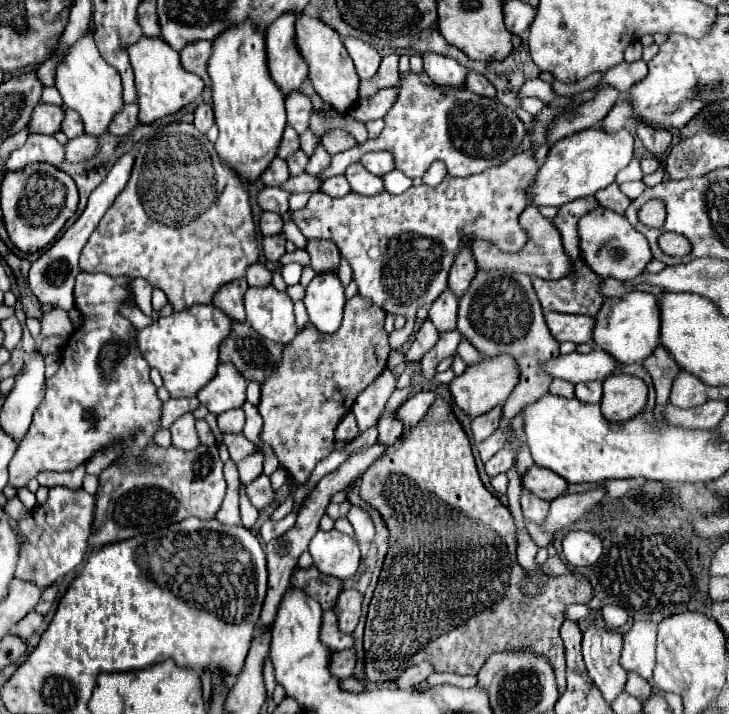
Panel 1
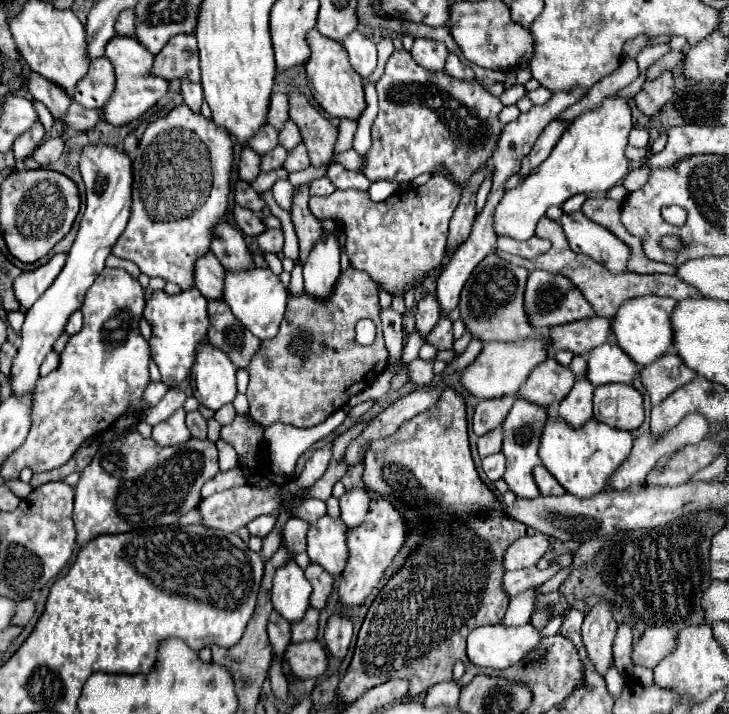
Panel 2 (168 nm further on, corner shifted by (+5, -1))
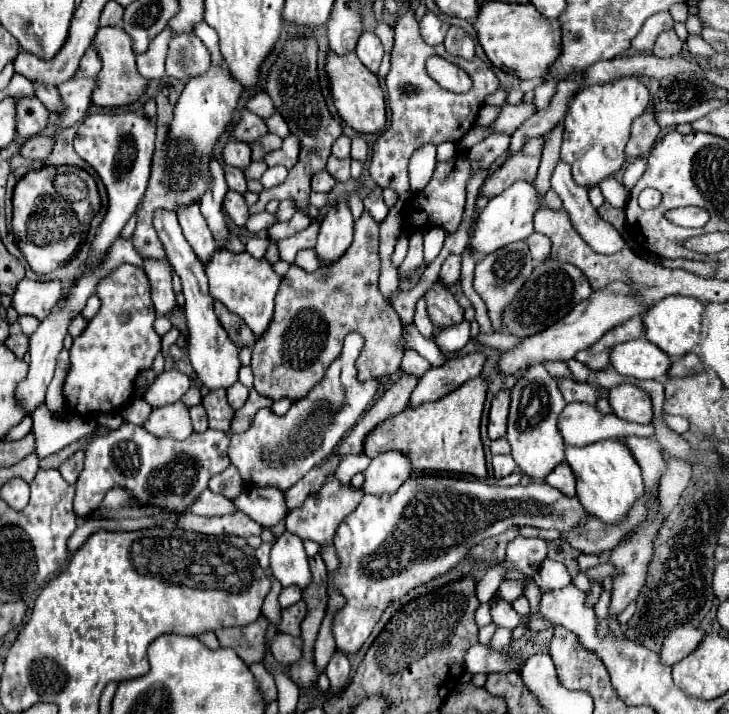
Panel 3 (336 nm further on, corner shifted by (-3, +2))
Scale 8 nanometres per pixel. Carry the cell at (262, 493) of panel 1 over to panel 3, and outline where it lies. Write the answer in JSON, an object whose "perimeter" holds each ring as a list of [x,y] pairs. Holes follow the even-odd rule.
{"perimeter":[[[204,490],[192,504],[192,514],[200,514],[200,516],[222,516],[232,512],[236,512],[232,500],[224,498],[222,494],[214,494],[212,490]]]}

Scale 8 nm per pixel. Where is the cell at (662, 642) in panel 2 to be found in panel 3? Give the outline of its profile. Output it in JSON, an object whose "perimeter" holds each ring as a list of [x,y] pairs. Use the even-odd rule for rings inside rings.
{"perimeter":[[[680,626],[674,632],[670,632],[662,644],[662,652],[660,658],[664,660],[664,664],[672,666],[676,662],[680,662],[682,658],[686,658],[688,654],[692,654],[700,642],[704,640],[706,632],[698,630],[694,626]]]}

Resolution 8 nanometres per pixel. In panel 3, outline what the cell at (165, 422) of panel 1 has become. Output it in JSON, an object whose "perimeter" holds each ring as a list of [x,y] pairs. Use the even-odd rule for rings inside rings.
{"perimeter":[[[164,370],[162,374],[156,376],[152,384],[146,386],[144,400],[154,408],[164,404],[174,404],[184,396],[188,386],[190,386],[190,380],[186,374],[178,370]]]}

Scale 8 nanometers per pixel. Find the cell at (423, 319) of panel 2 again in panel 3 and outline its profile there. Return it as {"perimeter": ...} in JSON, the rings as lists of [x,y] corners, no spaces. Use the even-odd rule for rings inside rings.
{"perimeter":[[[450,254],[450,256],[444,260],[444,264],[442,264],[440,282],[442,282],[444,286],[448,286],[448,284],[458,282],[458,278],[460,278],[460,256]]]}

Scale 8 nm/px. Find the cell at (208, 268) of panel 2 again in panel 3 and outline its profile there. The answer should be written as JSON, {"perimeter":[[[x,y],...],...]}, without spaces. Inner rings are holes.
{"perimeter":[[[198,204],[180,206],[180,208],[176,208],[176,214],[178,214],[180,226],[182,226],[184,236],[190,242],[192,250],[196,252],[196,256],[200,256],[202,262],[206,262],[208,256],[212,256],[212,252],[216,250],[216,242],[214,242],[210,228],[206,226],[204,216],[200,214]]]}

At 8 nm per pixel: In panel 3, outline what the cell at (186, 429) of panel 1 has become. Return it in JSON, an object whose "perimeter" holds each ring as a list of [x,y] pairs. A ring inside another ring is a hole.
{"perimeter":[[[184,402],[152,408],[148,420],[142,426],[156,436],[172,436],[174,440],[184,440],[194,432]]]}

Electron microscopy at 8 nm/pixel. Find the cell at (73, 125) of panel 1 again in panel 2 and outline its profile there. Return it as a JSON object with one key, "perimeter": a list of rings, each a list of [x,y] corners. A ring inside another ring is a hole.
{"perimeter":[[[32,73],[28,79],[28,89],[36,101],[40,101],[48,107],[54,121],[64,121],[64,115],[66,115],[72,99],[68,99],[68,95],[64,95],[64,91],[60,91],[60,87],[56,87],[54,83],[48,83],[48,79],[40,79],[40,75]]]}

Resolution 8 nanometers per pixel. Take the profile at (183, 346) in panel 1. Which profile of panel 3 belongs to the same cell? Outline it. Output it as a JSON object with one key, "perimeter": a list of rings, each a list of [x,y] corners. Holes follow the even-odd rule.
{"perimeter":[[[146,258],[144,272],[152,286],[152,300],[158,316],[166,316],[176,306],[176,296],[172,290],[172,268],[168,260]]]}

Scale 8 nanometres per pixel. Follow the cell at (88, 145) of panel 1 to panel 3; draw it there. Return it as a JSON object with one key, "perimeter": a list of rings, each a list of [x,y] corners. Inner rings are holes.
{"perimeter":[[[36,134],[22,144],[20,154],[28,160],[46,160],[48,154],[52,152],[52,146],[54,146],[52,138],[48,138],[46,134]]]}

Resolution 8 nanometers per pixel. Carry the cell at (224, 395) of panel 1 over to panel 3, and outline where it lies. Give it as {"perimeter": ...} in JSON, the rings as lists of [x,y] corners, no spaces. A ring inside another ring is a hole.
{"perimeter":[[[160,210],[154,212],[154,230],[160,236],[160,242],[166,250],[168,262],[172,264],[174,272],[182,280],[184,288],[184,298],[186,298],[186,318],[188,318],[188,328],[190,328],[190,362],[194,366],[194,372],[198,374],[200,382],[208,388],[228,388],[238,380],[238,370],[240,370],[240,358],[238,358],[238,348],[236,344],[228,338],[226,330],[220,326],[216,314],[214,314],[214,300],[208,292],[208,278],[204,276],[204,264],[200,258],[192,252],[192,246],[186,242],[182,228],[176,220],[176,214],[170,210]]]}

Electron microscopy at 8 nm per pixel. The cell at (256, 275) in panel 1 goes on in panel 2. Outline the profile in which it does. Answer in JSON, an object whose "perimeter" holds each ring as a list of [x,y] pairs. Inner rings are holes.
{"perimeter":[[[222,223],[220,227],[216,227],[216,235],[212,239],[212,253],[216,255],[216,259],[220,259],[222,267],[230,273],[250,271],[254,267],[252,253],[248,251],[240,229],[228,223]]]}

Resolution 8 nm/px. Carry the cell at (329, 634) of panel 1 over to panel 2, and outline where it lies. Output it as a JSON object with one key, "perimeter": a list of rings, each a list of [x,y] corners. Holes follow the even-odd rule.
{"perimeter":[[[310,609],[308,615],[292,625],[292,641],[294,643],[302,643],[302,641],[314,641],[318,635],[318,625],[320,625],[320,611],[318,609]]]}

